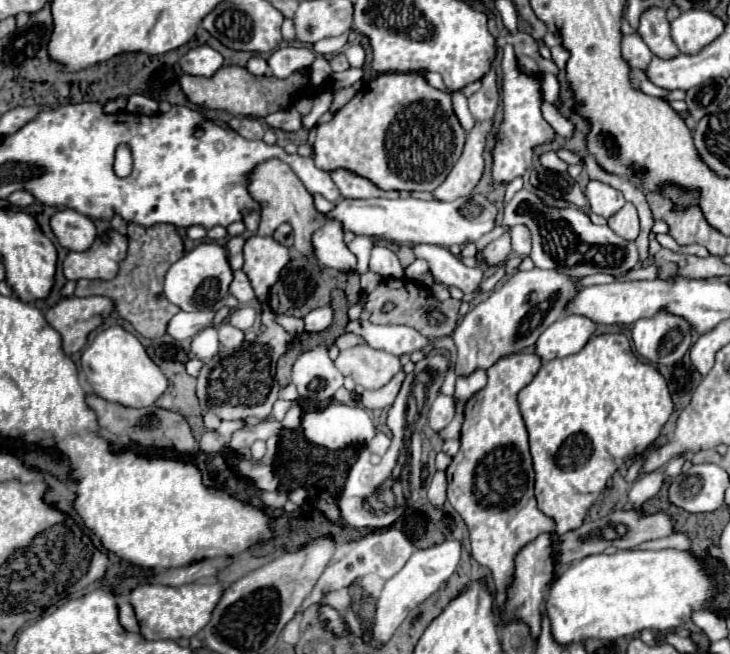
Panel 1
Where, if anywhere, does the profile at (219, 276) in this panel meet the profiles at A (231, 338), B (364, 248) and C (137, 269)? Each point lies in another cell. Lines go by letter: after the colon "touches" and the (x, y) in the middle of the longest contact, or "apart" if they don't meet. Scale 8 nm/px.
A: apart
B: apart
C: touches (164, 281)

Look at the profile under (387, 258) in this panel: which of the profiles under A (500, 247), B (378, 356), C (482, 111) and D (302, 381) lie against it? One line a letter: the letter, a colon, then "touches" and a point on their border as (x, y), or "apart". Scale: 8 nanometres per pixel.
A: apart
B: apart
C: apart
D: apart

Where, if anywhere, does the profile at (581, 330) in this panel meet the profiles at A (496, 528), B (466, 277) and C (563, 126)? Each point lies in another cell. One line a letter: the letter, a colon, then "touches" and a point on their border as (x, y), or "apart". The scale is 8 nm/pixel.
A: touches (537, 356)
B: apart
C: apart

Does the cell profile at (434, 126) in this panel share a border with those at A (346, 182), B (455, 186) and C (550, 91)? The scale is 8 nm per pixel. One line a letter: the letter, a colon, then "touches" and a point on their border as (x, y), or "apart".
A: touches (367, 179)
B: touches (454, 165)
C: apart

